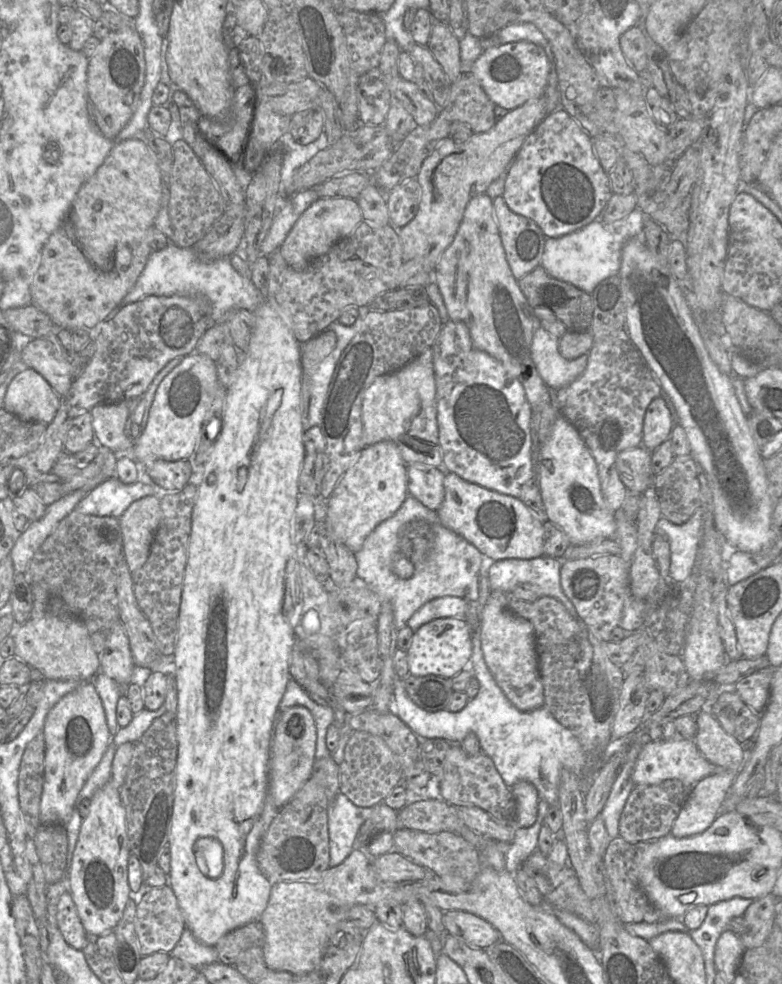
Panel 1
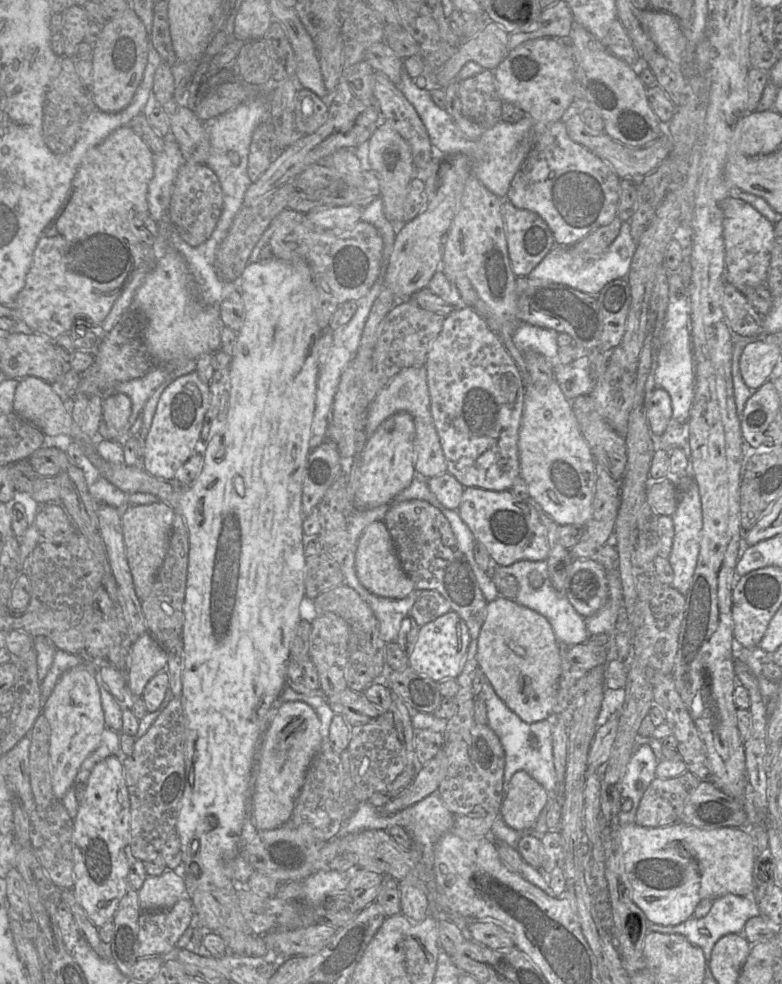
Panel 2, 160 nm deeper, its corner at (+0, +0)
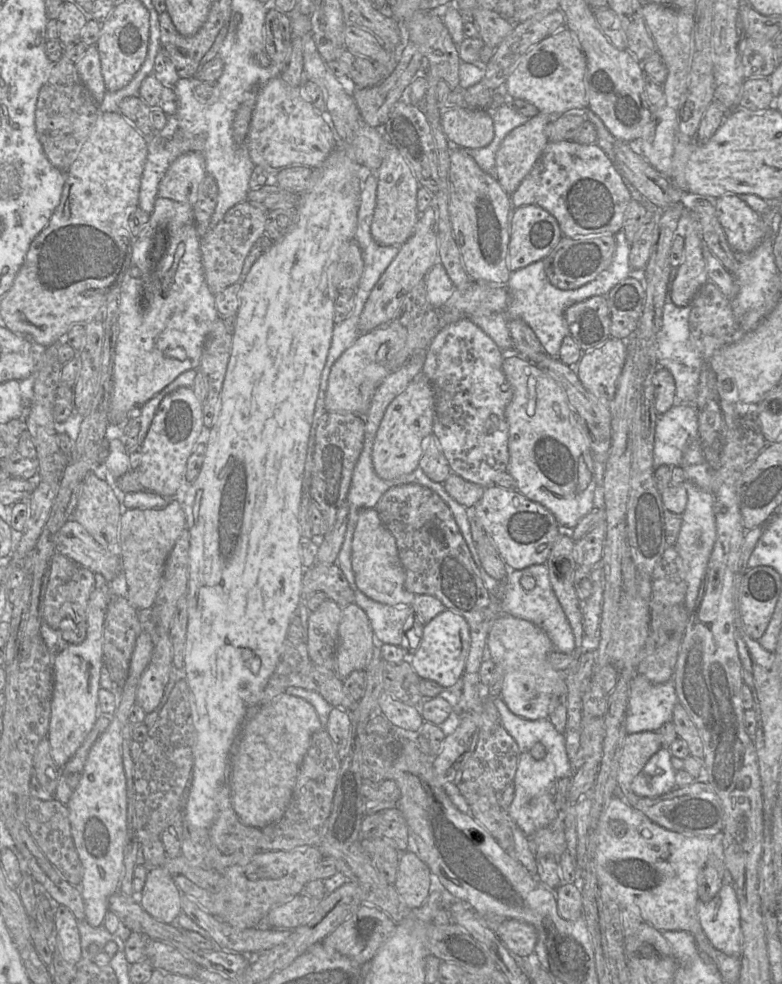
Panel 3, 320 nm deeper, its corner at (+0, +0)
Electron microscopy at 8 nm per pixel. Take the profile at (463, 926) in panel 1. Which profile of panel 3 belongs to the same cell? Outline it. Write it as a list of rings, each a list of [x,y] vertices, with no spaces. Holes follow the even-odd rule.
[[[506,919],[500,923],[496,930],[496,935],[517,958],[534,958],[537,932],[531,924]]]

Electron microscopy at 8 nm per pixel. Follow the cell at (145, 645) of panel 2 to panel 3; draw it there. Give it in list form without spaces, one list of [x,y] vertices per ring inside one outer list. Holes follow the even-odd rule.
[[[142,632],[136,639],[131,655],[127,680],[122,689],[122,699],[107,729],[91,747],[81,779],[67,803],[71,834],[79,855],[83,877],[79,889],[84,902],[85,920],[99,927],[109,911],[108,899],[119,891],[123,877],[124,850],[128,843],[127,786],[122,760],[121,730],[129,722],[131,709],[142,673],[148,667],[153,652],[150,634]]]

